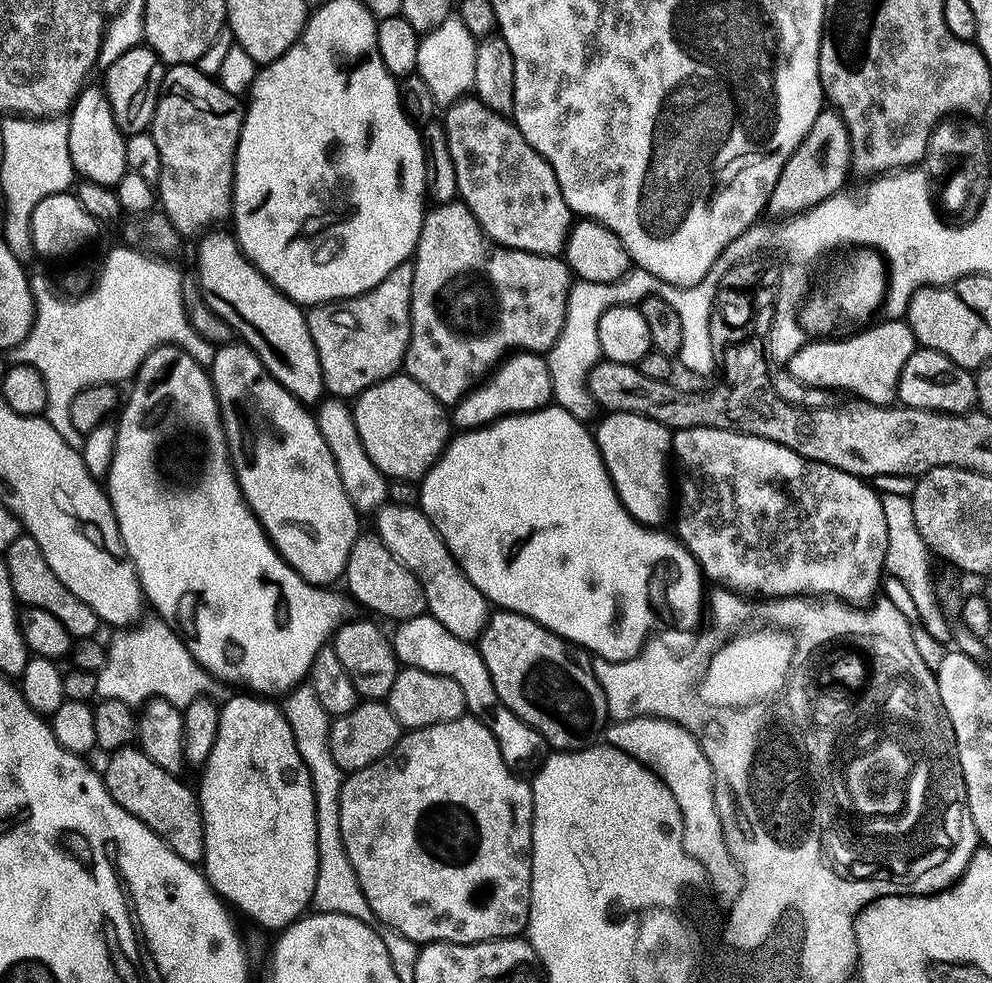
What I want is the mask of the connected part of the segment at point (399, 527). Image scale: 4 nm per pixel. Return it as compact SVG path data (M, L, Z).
M388 502L377 512L380 513L376 516L375 535L388 547L390 554L394 554L394 558L403 562L418 578L424 591L427 615L438 618L450 634L475 641L488 623L490 602L474 587L470 578L466 578L430 518L411 503Z

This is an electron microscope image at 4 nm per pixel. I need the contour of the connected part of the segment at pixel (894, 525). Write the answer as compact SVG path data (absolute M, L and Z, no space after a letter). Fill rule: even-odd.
M887 494L882 498L883 514L887 520L887 554L884 556L885 571L892 574L905 588L914 610L925 630L925 632L940 644L953 641L954 632L944 616L940 606L934 580L932 578L932 568L930 558L932 552L923 542L920 532L914 522L914 512L912 512L909 497L905 495Z

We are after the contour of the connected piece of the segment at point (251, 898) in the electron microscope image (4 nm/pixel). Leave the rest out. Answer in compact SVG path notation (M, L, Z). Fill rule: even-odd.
M242 692L240 696L232 697L219 709L219 722L215 742L206 763L202 766L202 776L199 786L196 786L197 800L200 806L200 813L203 816L204 828L204 859L202 871L221 899L235 906L248 917L266 928L274 929L274 932L286 928L293 921L302 916L311 905L314 886L317 885L317 862L319 852L317 850L317 820L316 820L316 799L313 796L312 779L309 770L302 762L301 754L298 753L297 744L293 740L293 730L286 722L283 709L276 703L272 704L271 699Z

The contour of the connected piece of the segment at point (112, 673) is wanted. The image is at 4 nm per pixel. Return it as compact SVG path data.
M153 619L138 628L117 631L120 633L107 645L107 660L96 678L100 700L121 700L140 706L153 698L163 698L183 710L205 695L209 673L192 656L189 645L171 623Z

